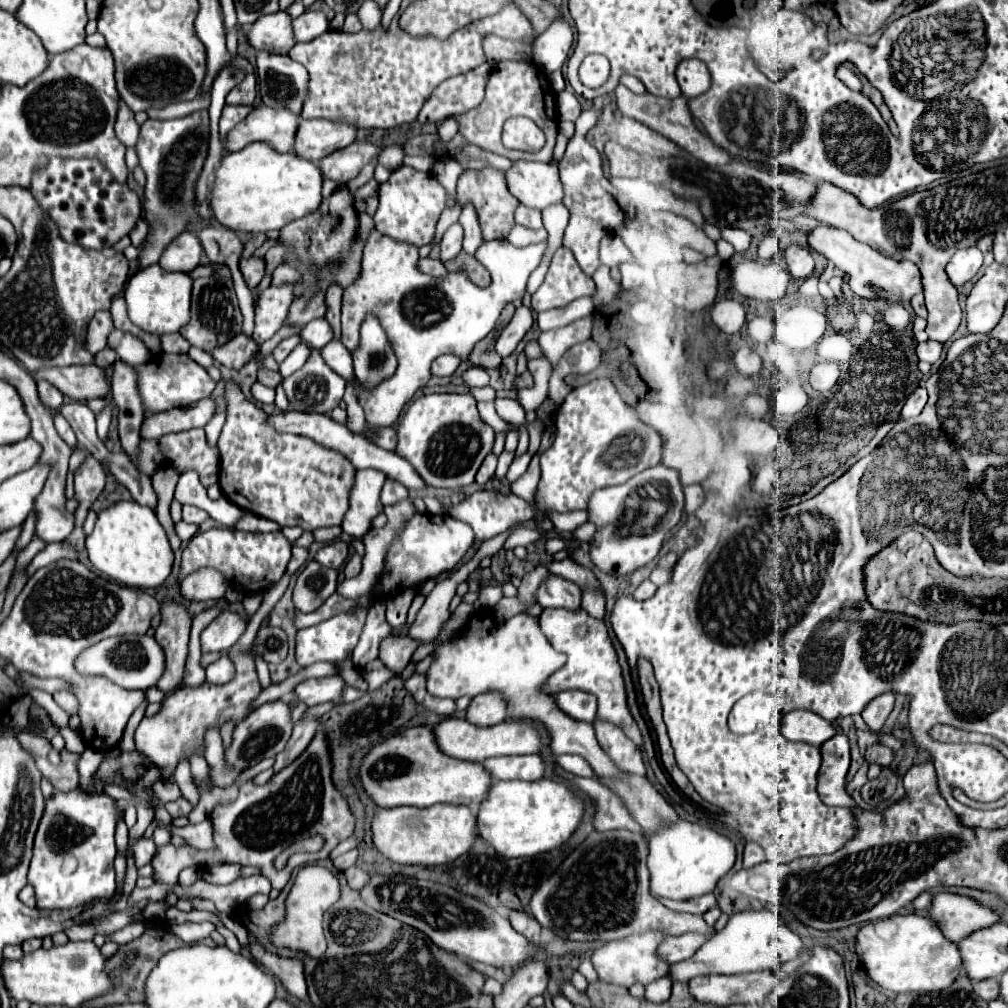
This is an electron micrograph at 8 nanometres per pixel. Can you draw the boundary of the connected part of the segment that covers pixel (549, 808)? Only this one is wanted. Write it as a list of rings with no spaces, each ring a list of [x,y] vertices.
[[[495,781],[479,809],[481,839],[489,841],[505,857],[533,857],[559,849],[581,827],[585,815],[583,797],[559,781]]]

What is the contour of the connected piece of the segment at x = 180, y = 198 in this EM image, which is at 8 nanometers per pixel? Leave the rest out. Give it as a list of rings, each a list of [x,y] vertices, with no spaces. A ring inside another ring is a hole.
[[[201,109],[179,119],[147,119],[141,125],[137,155],[139,165],[145,171],[147,185],[143,191],[143,215],[149,225],[149,235],[139,249],[137,267],[149,267],[157,263],[167,245],[187,231],[187,227],[199,219],[195,185],[203,171],[209,151],[209,111]]]

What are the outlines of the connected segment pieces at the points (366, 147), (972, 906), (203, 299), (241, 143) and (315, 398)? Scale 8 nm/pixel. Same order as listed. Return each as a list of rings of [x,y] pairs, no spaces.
[[[355,141],[353,145],[333,151],[329,157],[325,157],[319,165],[325,175],[325,179],[335,179],[335,181],[351,181],[357,177],[357,173],[373,159],[381,155],[381,147],[377,147],[371,141]]]
[[[937,893],[929,911],[931,919],[949,941],[963,941],[969,933],[989,927],[1001,919],[991,907],[957,893]]]
[[[199,277],[193,281],[193,299],[191,299],[191,321],[181,327],[181,335],[195,347],[209,351],[225,341],[229,341],[233,335],[241,333],[241,311],[237,303],[237,295],[233,289],[231,277]]]
[[[259,105],[241,121],[237,127],[233,127],[227,135],[227,147],[229,151],[239,151],[255,141],[269,141],[275,145],[275,149],[291,151],[297,127],[301,117],[285,107],[267,107]]]
[[[307,343],[311,357],[291,377],[283,379],[283,389],[291,399],[291,409],[307,413],[329,413],[339,405],[345,381],[321,357],[321,351]]]

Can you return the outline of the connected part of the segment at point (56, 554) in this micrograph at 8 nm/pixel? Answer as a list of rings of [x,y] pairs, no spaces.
[[[65,541],[63,543],[51,543],[51,545],[47,545],[43,551],[39,551],[33,557],[33,561],[27,565],[25,573],[27,573],[27,577],[31,577],[39,567],[45,567],[45,565],[49,565],[53,561],[59,561],[59,559],[77,561],[79,559],[79,551],[71,543],[65,543]]]

